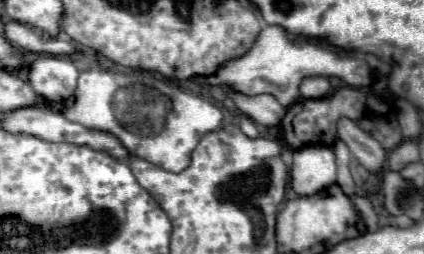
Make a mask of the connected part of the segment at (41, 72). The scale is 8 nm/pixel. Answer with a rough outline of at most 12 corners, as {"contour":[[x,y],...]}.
{"contour":[[67,57],[37,59],[29,81],[49,101],[73,95],[81,71]]}

